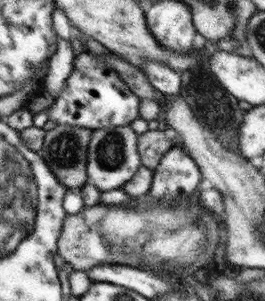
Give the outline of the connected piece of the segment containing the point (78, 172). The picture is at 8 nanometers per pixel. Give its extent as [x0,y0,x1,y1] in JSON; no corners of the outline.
[39,124,92,189]

